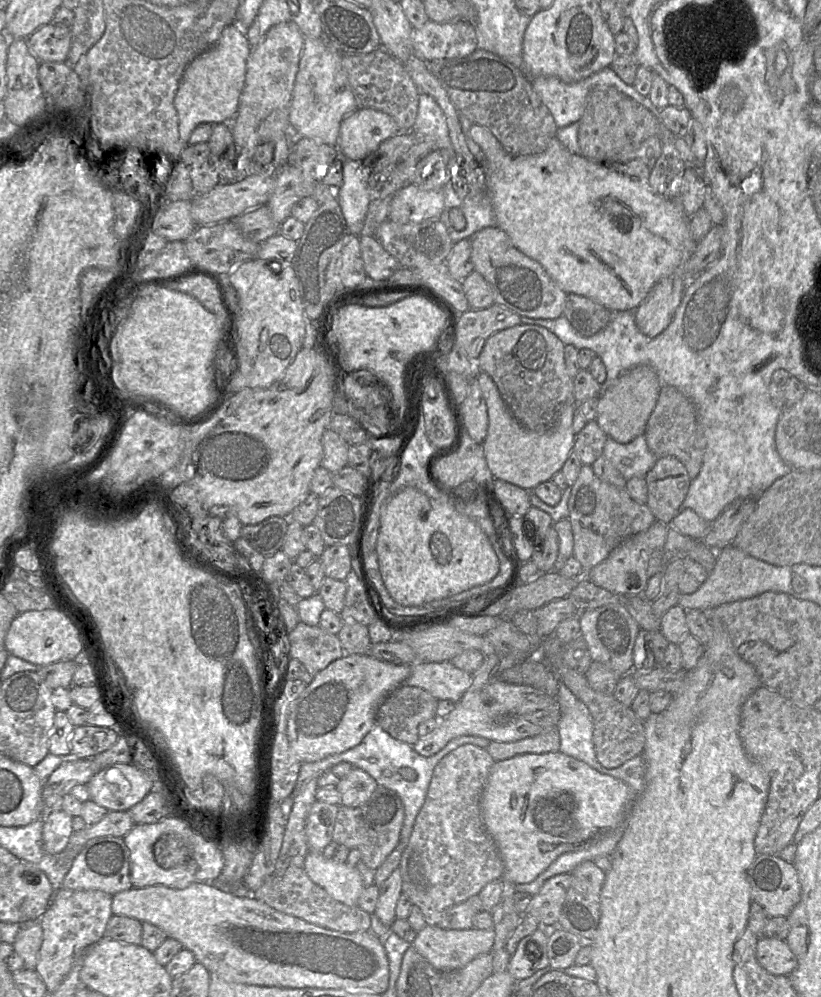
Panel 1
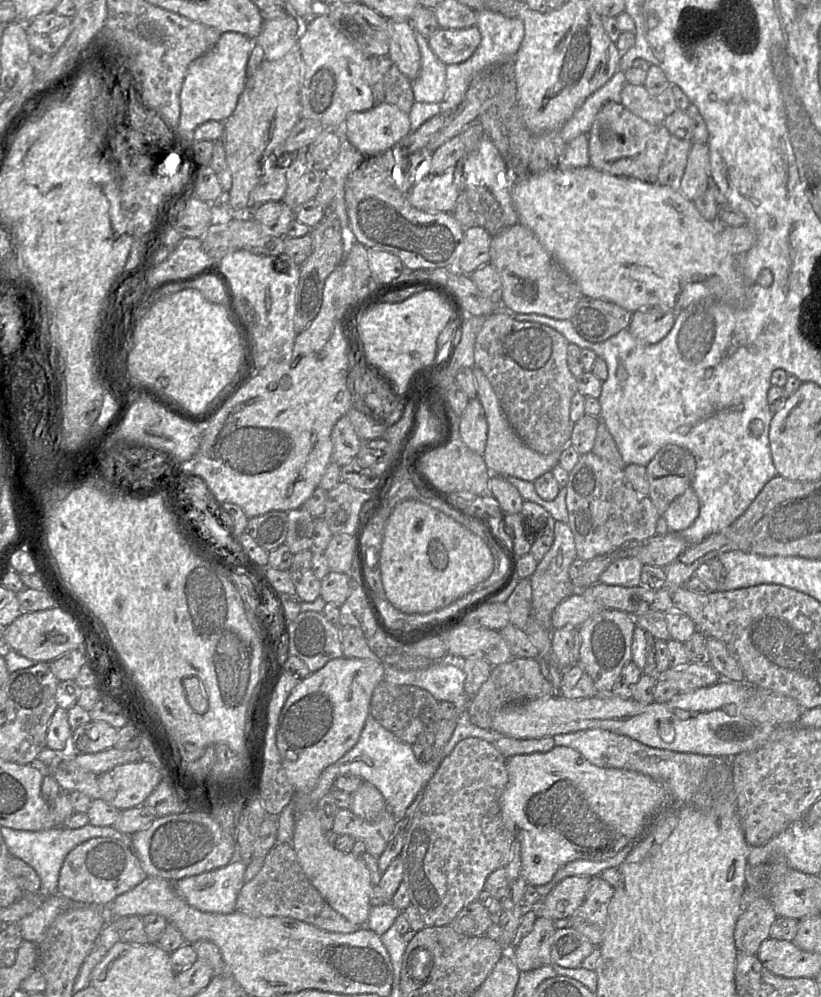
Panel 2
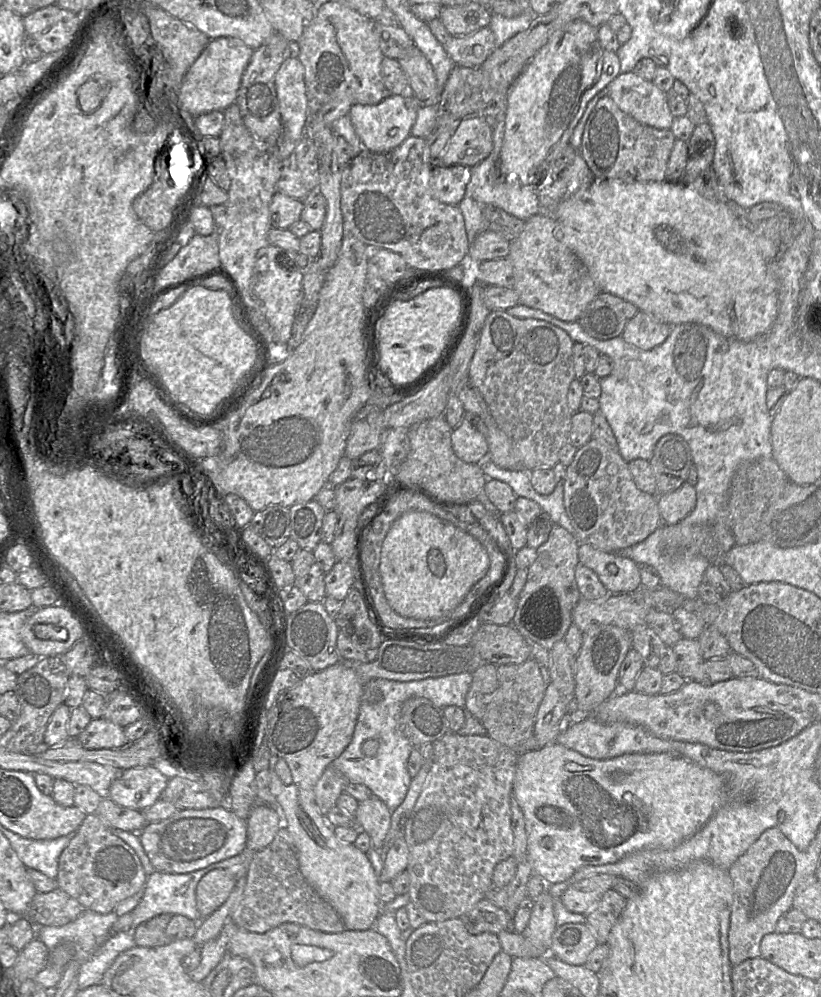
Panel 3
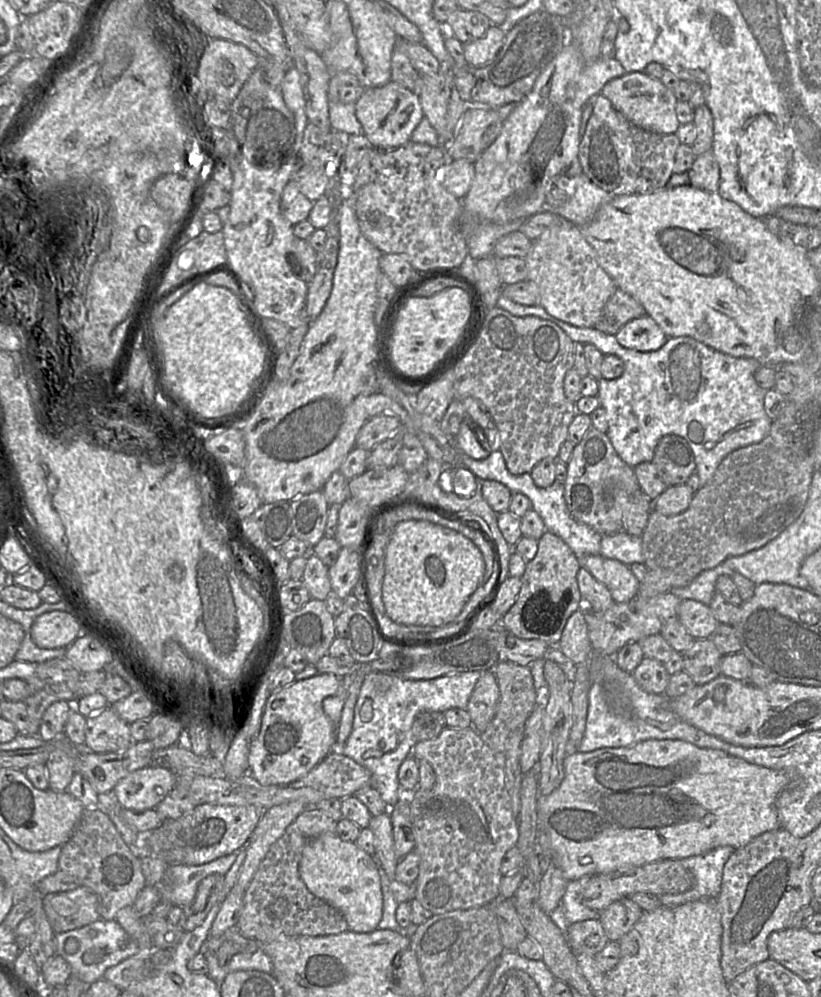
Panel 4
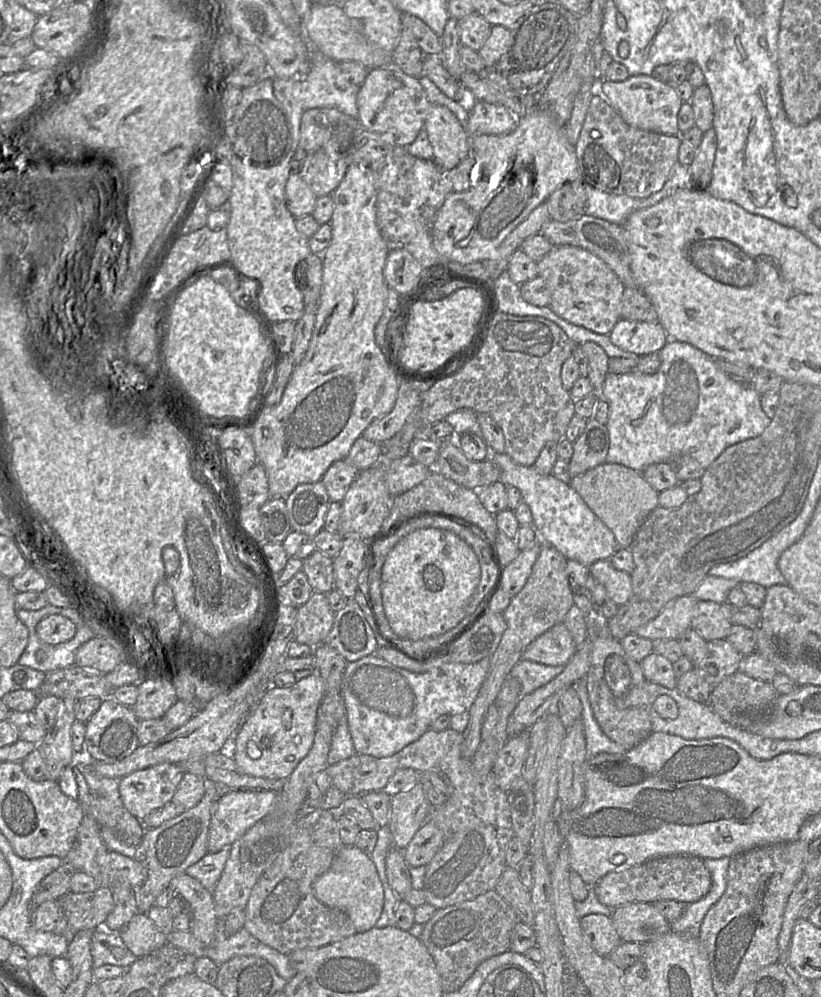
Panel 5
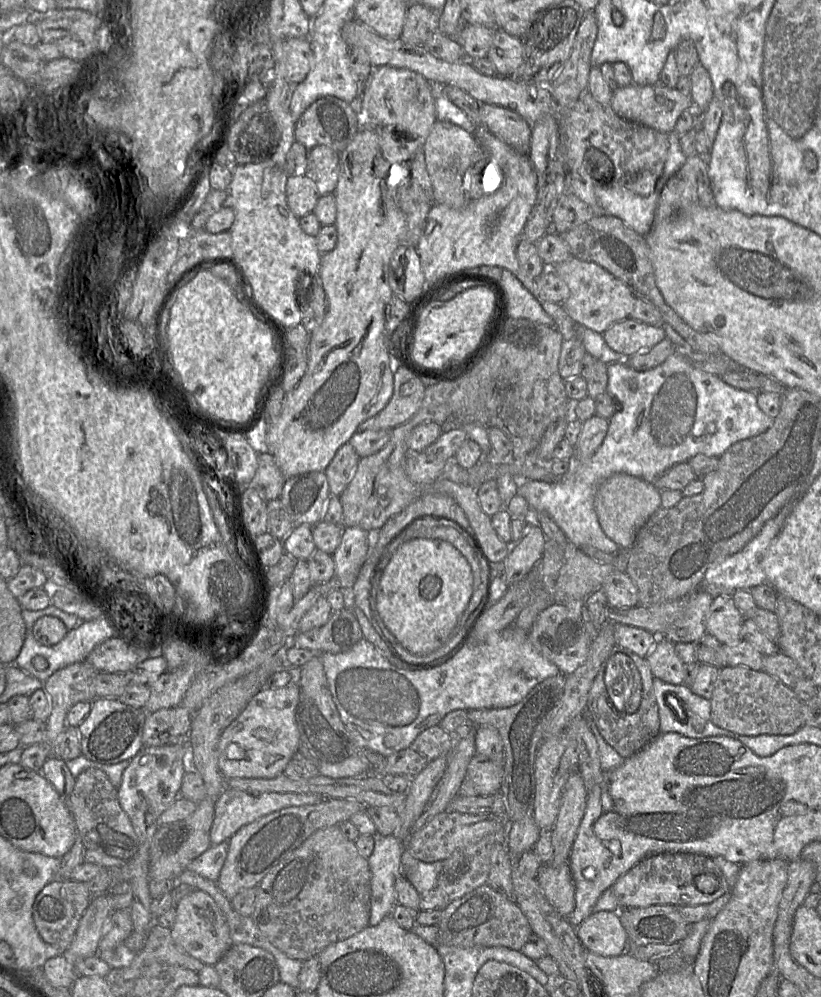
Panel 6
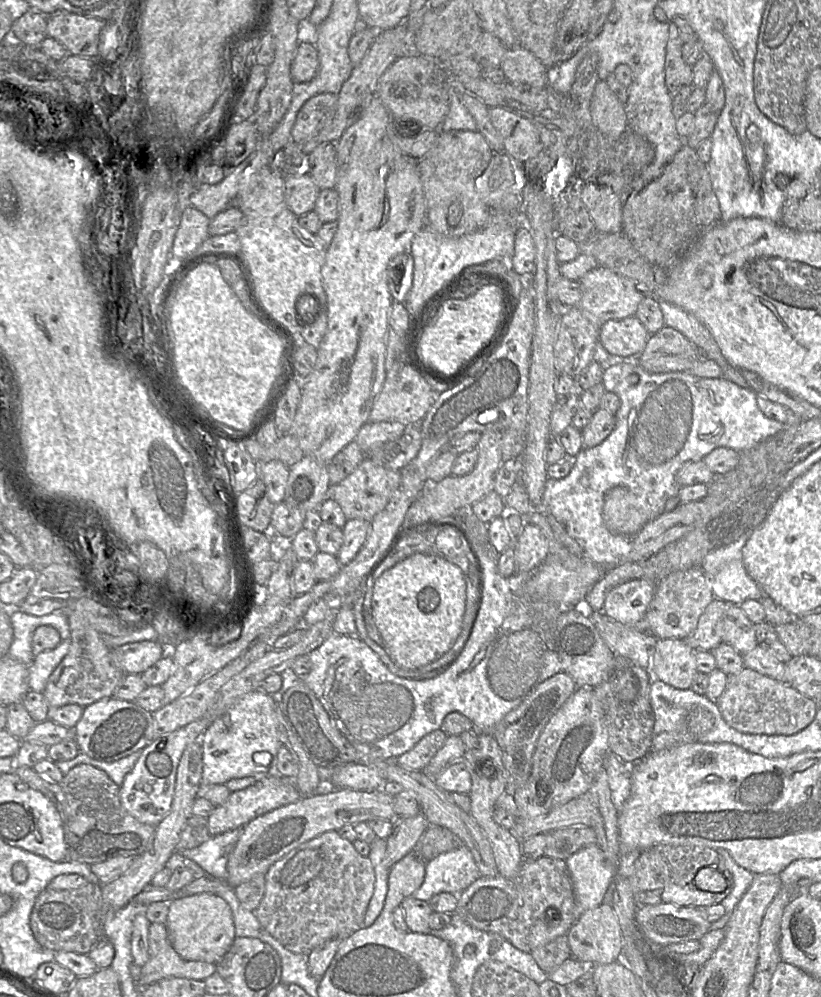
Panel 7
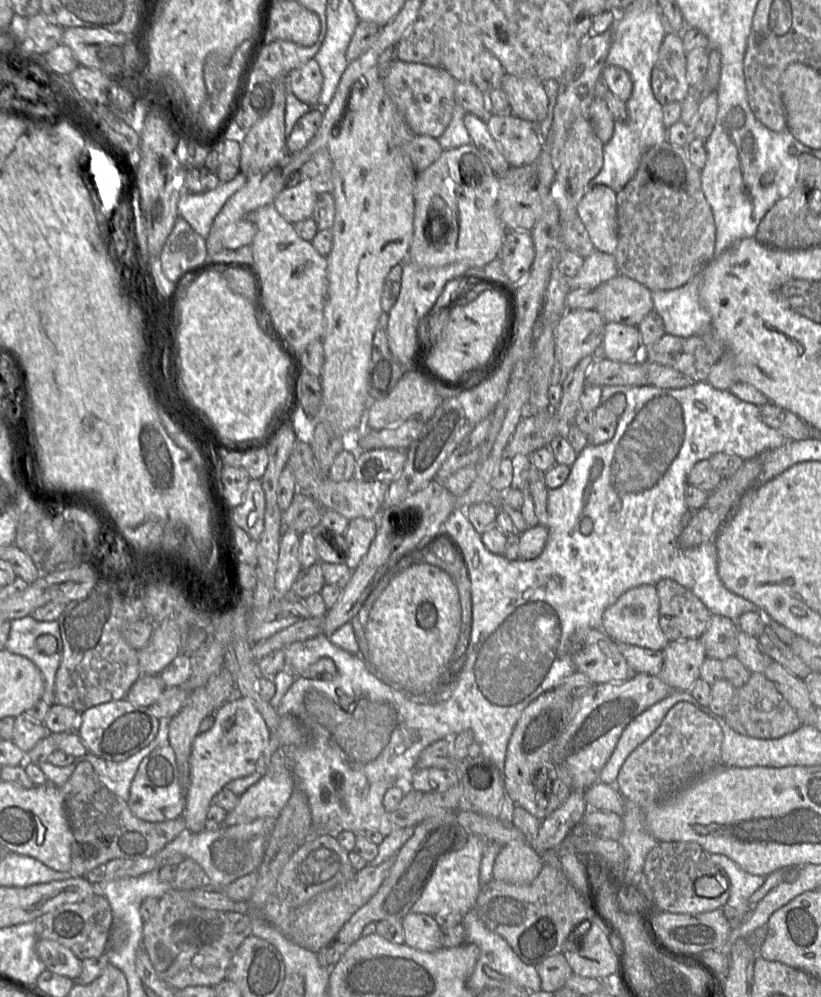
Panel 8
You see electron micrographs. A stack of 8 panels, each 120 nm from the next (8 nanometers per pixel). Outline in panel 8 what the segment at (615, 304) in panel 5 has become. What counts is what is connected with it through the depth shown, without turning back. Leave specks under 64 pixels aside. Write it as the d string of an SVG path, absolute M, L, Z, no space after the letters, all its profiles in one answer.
M621 274L598 286L596 302L595 310L606 323L620 322L638 326L654 310L652 292L641 283Z

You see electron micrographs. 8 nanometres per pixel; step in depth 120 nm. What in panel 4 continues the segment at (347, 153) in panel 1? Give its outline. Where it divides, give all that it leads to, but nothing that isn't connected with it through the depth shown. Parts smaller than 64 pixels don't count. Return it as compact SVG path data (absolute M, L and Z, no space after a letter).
M392 80L382 86L364 89L354 105L363 134L378 149L395 149L408 143L412 132L424 117L417 91Z

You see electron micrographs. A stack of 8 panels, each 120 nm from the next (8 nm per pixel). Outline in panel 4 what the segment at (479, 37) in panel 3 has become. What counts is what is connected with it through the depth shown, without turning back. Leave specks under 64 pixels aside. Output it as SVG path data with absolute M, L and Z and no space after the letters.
M491 24L481 38L462 43L467 64L481 67L492 62L504 43L505 34L500 26Z

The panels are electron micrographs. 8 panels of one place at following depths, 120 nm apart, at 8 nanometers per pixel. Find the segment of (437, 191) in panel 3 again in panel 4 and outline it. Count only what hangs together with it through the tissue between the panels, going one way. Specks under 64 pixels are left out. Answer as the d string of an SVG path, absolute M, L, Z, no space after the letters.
M449 159L441 171L444 187L462 200L469 191L474 178L474 160Z

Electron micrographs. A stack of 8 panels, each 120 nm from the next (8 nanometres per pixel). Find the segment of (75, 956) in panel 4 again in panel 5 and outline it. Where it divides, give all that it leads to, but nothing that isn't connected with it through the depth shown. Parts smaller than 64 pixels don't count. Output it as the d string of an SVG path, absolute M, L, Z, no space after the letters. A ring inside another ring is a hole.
M104 926L93 930L91 955L93 968L108 964L128 969L138 959L125 945L119 931L106 929ZM115 947L123 950L122 959L117 959L113 955L112 948Z

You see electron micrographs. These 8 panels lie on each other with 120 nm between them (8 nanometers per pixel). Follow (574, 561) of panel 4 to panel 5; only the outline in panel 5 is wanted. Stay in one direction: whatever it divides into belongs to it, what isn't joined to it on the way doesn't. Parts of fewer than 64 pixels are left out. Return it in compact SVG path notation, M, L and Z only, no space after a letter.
M542 543L529 578L504 610L506 629L497 649L490 657L486 679L468 711L469 722L462 733L461 755L463 758L473 759L480 745L481 728L488 709L495 703L497 694L513 666L522 659L522 653L526 647L554 625L564 622L569 609L574 605L566 565L567 558L562 553L553 546Z

